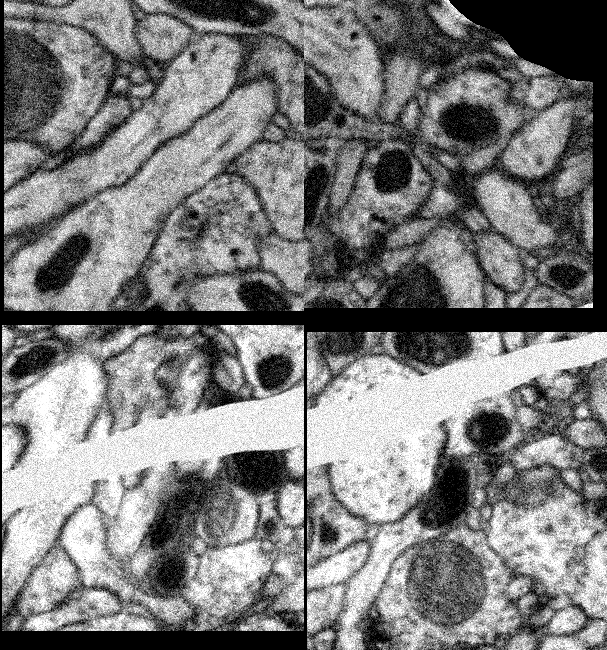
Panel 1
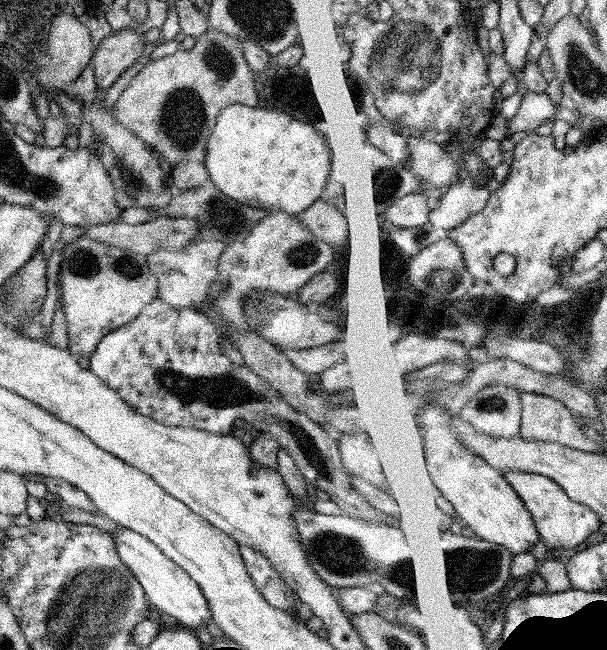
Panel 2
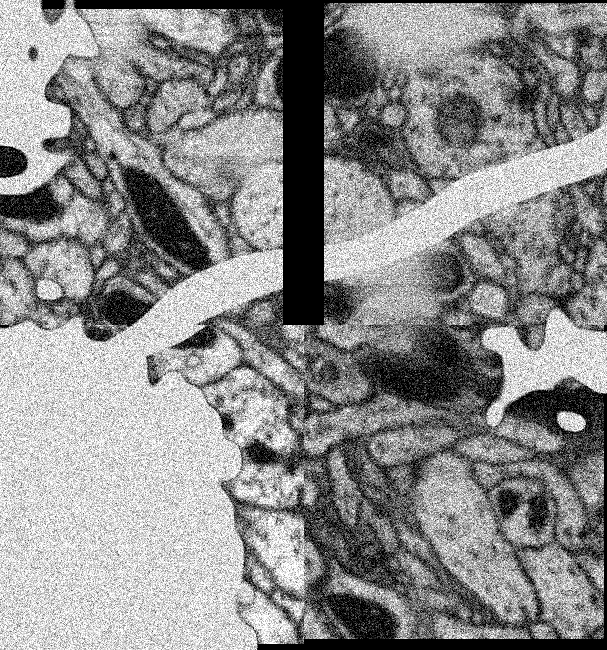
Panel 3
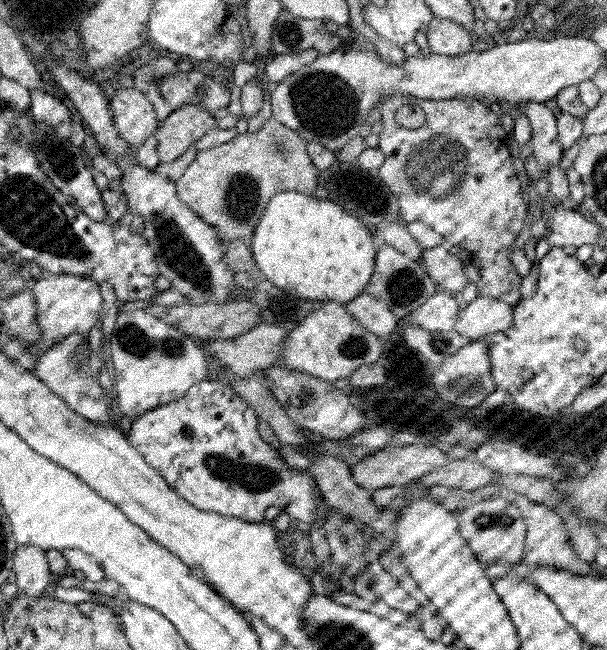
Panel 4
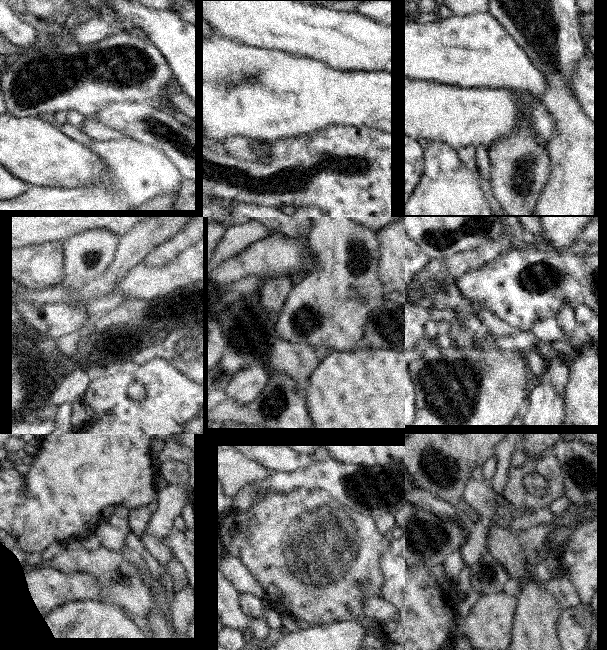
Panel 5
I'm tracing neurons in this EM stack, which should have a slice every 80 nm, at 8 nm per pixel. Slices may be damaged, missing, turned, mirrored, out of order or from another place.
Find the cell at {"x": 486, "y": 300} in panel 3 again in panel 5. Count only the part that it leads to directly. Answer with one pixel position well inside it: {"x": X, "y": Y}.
{"x": 245, "y": 386}

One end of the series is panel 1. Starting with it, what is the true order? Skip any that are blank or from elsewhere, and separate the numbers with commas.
1, 5, 2, 4, 3

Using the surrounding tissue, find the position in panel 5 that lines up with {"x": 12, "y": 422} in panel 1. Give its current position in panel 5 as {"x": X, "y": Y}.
{"x": 86, "y": 153}

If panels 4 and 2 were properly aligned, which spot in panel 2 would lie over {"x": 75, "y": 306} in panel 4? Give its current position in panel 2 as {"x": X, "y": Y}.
{"x": 27, "y": 233}

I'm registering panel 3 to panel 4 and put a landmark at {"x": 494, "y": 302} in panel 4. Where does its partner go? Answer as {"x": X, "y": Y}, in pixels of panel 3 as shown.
{"x": 539, "y": 292}

